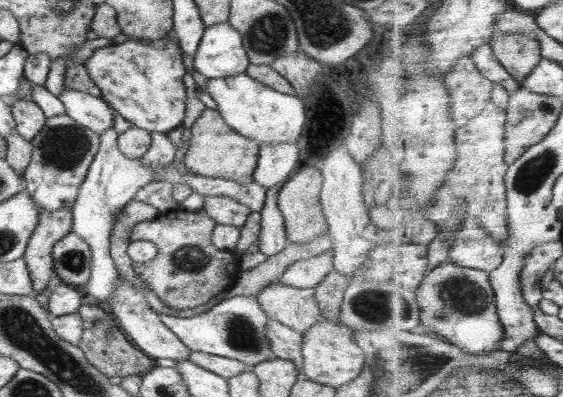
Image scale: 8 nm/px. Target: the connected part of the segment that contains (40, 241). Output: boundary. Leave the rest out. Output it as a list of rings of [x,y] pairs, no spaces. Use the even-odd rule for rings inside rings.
[[[39,209],[38,222],[24,251],[27,270],[35,294],[45,289],[54,273],[52,249],[57,241],[72,232],[72,210]]]

